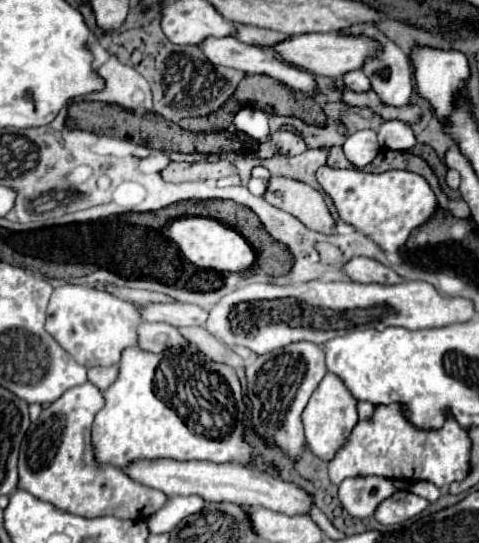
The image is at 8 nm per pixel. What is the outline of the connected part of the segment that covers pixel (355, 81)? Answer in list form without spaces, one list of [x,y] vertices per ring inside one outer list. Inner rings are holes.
[[[361,70],[347,72],[347,74],[343,76],[343,82],[345,82],[353,92],[369,92],[369,90],[371,90],[371,82],[369,82],[369,78],[367,78]]]

